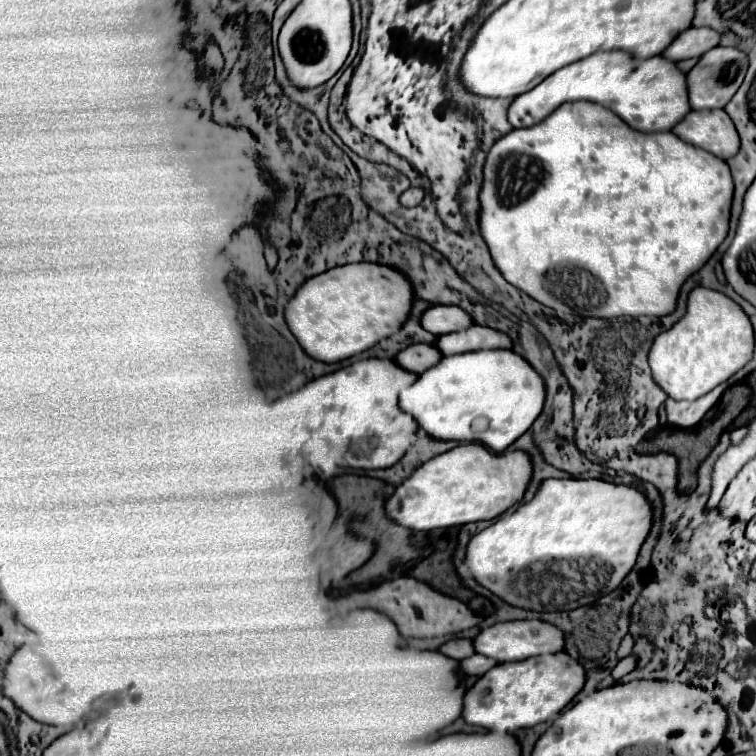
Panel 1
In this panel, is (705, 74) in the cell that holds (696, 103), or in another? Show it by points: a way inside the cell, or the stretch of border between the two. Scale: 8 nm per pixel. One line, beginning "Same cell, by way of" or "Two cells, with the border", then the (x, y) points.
Same cell, by way of (694, 98)

